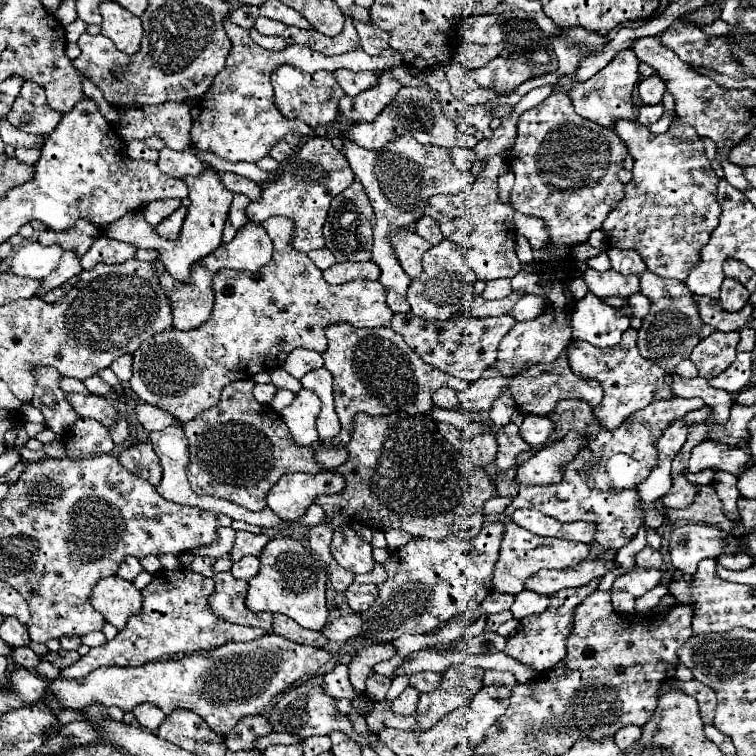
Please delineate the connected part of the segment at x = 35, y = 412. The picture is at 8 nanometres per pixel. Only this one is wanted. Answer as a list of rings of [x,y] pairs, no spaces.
[[[23,403],[21,409],[19,409],[19,413],[21,413],[21,417],[23,417],[25,421],[33,421],[33,423],[37,423],[37,421],[45,421],[43,415],[41,415],[41,411],[39,411],[37,407],[33,407],[31,403]]]

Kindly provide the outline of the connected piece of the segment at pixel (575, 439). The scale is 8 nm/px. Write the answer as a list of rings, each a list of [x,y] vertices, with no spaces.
[[[571,431],[563,441],[557,441],[551,447],[541,449],[533,459],[529,459],[517,473],[519,483],[559,483],[563,477],[561,467],[571,461],[579,449],[585,447],[585,439]]]

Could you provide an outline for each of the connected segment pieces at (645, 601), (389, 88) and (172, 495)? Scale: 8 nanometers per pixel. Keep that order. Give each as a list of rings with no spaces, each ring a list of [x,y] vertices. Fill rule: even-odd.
[[[657,585],[655,589],[647,591],[643,597],[637,599],[637,611],[639,611],[639,613],[651,611],[653,607],[659,605],[661,597],[665,597],[665,595],[669,595],[669,585]]]
[[[377,71],[377,85],[361,91],[355,97],[341,97],[339,111],[353,123],[373,121],[385,105],[391,103],[401,83],[391,75],[391,71]]]
[[[167,427],[163,431],[157,431],[157,433],[151,433],[151,443],[153,443],[153,449],[157,453],[157,457],[161,459],[161,467],[163,467],[163,479],[161,483],[155,487],[157,493],[167,499],[167,501],[173,501],[173,503],[179,503],[179,505],[187,505],[187,507],[197,507],[201,511],[209,511],[209,513],[215,513],[215,515],[229,515],[231,519],[239,519],[239,521],[245,521],[245,523],[251,523],[251,525],[259,525],[259,527],[273,527],[273,529],[279,529],[279,527],[313,527],[313,525],[319,525],[321,519],[323,519],[323,511],[319,509],[319,505],[313,505],[309,507],[307,515],[303,515],[299,521],[283,521],[281,517],[277,517],[269,507],[265,507],[263,511],[259,513],[253,513],[253,511],[247,511],[243,507],[237,507],[225,499],[213,499],[213,497],[199,497],[191,491],[189,487],[189,481],[187,481],[187,465],[189,465],[189,445],[187,445],[187,439],[185,439],[185,433],[183,433],[183,427]]]

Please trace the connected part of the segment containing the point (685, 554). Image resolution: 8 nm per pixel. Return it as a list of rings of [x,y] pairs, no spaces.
[[[681,525],[669,537],[669,553],[675,569],[693,575],[701,559],[743,551],[739,539],[711,525]]]

